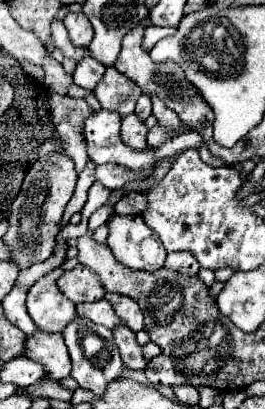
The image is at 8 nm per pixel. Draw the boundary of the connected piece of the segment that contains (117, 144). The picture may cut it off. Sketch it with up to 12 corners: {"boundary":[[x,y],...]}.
{"boundary":[[97,110],[85,120],[87,154],[95,164],[121,164],[147,178],[153,150],[133,152],[121,116]]}

